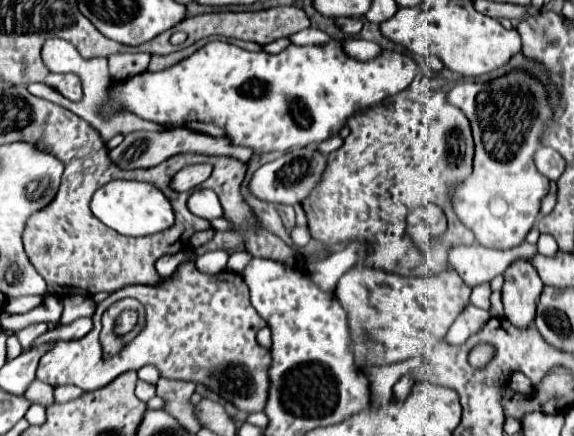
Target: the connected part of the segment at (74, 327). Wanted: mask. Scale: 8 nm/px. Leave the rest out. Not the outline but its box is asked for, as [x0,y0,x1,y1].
[23,317,93,352]

